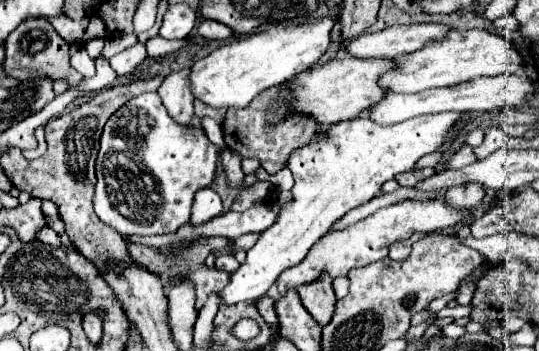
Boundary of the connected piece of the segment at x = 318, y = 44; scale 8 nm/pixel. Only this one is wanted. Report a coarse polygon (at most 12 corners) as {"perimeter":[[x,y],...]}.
{"perimeter":[[334,17],[234,39],[192,65],[210,107],[312,69]]}

